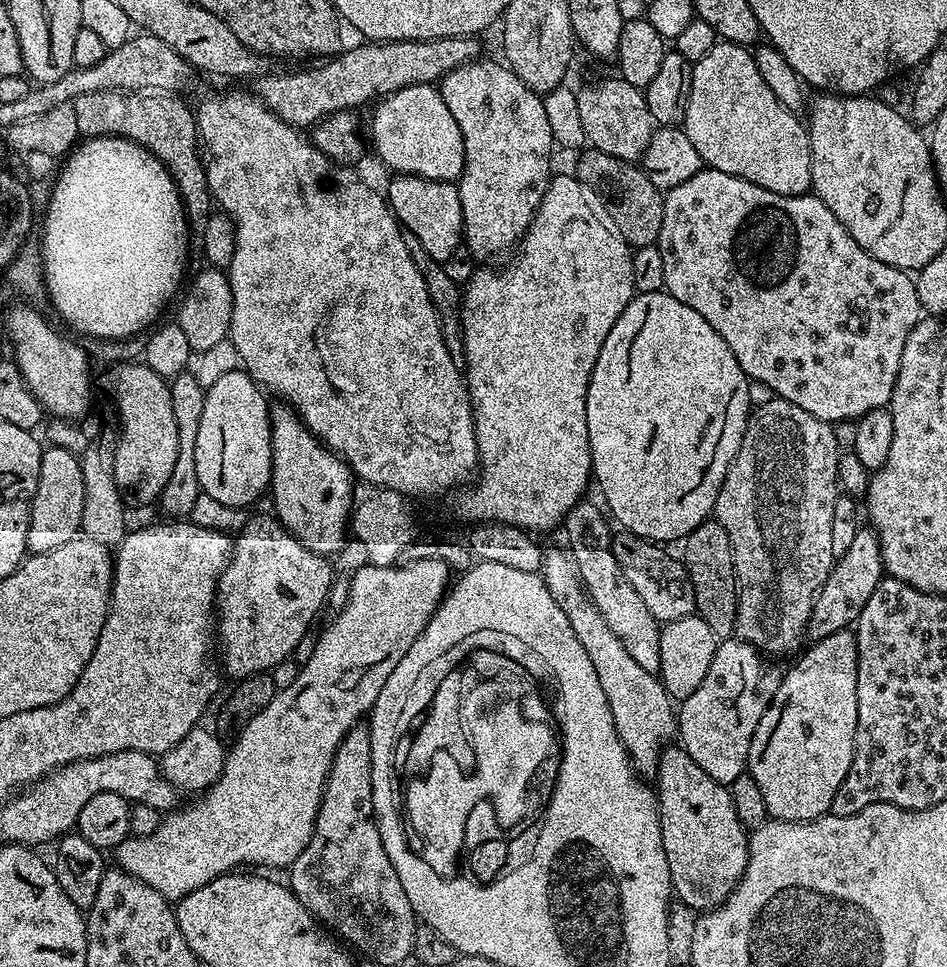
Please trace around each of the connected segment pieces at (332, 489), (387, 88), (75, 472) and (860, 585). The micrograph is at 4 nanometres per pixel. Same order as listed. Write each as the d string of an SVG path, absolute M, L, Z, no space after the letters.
M284 402L271 405L272 413L272 482L270 495L275 508L274 515L285 530L302 546L321 554L333 554L344 544L344 535L350 532L350 517L354 511L352 480L354 473L348 463L341 460L332 449L321 444L308 429L296 409Z
M447 36L446 38L434 38L433 40L393 40L391 42L360 42L357 48L341 51L339 54L333 55L331 58L325 59L321 68L304 68L301 72L292 72L289 76L272 76L273 74L265 74L255 81L255 95L260 97L260 101L266 105L274 115L282 118L288 124L293 124L295 128L301 130L311 129L320 123L326 116L332 116L335 112L347 112L349 110L360 110L363 104L371 105L373 102L379 101L381 98L391 96L393 92L402 90L406 86L418 86L419 84L435 85L443 80L446 74L450 74L458 66L468 63L470 60L477 59L481 55L479 39L470 36Z
M45 447L40 454L38 486L32 499L32 508L28 511L28 533L26 542L28 552L45 552L58 550L66 542L81 535L82 502L86 502L86 486L82 486L81 457L69 450Z
M861 526L858 534L854 534L854 542L850 542L850 550L833 563L826 582L820 587L812 607L812 617L808 620L807 639L815 642L835 632L851 629L862 614L862 606L870 602L870 594L874 594L885 576L880 540L871 526Z

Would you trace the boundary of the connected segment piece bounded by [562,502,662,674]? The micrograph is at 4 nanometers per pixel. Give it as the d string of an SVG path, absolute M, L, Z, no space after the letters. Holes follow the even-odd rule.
M581 502L570 510L570 514L562 522L562 529L568 535L567 547L570 549L572 560L580 572L580 581L584 583L584 588L588 592L588 597L594 602L594 606L606 618L606 626L614 630L614 635L622 646L642 666L642 670L656 674L659 673L660 663L662 662L660 641L661 621L650 614L646 602L638 598L638 590L626 582L626 574L612 553L613 529L608 529L610 520L602 511L601 505L588 504ZM600 508L601 512L600 513ZM572 547L572 548L571 548Z

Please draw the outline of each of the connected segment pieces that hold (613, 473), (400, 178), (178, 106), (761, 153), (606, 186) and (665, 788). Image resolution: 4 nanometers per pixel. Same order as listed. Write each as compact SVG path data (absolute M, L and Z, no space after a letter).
M666 291L642 292L633 295L632 301L622 310L618 322L606 334L606 342L602 342L602 350L598 354L598 362L592 371L592 380L588 383L588 393L586 394L586 430L590 438L590 454L592 455L592 475L594 484L600 487L600 492L604 495L603 503L608 503L607 511L611 519L620 523L619 527L626 532L633 532L647 540L657 542L668 542L664 540L683 541L684 537L691 534L703 520L709 519L713 515L718 498L718 490L722 490L722 482L726 478L726 470L734 462L738 450L742 446L744 431L748 425L750 415L750 405L748 402L748 382L744 375L742 366L738 366L738 358L726 346L726 342L698 314L698 310L690 310L686 302L678 302Z
M396 174L391 177L393 180L388 184L386 199L388 207L396 215L400 222L400 227L405 232L412 232L418 242L422 242L422 250L430 254L430 258L441 262L448 261L452 254L462 244L464 238L464 219L462 218L462 198L459 187L450 180L427 180L421 176L406 176Z
M98 92L79 96L71 101L70 116L74 128L85 132L85 137L121 136L133 140L138 146L150 150L166 165L174 178L176 187L185 205L190 206L190 232L193 237L202 238L206 234L206 222L214 211L214 197L208 189L208 173L201 149L198 147L196 113L183 100L183 95L171 92Z
M718 42L706 54L706 58L695 61L692 65L692 85L690 86L690 102L686 106L686 118L683 122L684 133L694 142L694 150L698 150L701 161L707 167L717 168L726 174L734 174L743 180L754 182L754 186L762 186L762 190L770 190L774 194L786 194L787 196L802 196L811 189L812 186L812 151L810 150L810 138L805 121L797 113L786 110L778 98L770 91L770 86L766 86L766 81L762 74L758 74L755 55L743 44L730 44L727 42Z
M594 147L581 151L579 156L580 161L574 169L576 179L584 183L584 187L595 197L598 204L600 199L599 207L603 215L610 221L616 233L628 243L628 247L635 250L655 244L662 230L664 196L661 189L656 188L654 182L650 182L643 167L630 160L619 160L618 157L602 153Z
M668 746L659 753L656 761L654 792L660 802L660 825L662 826L662 850L666 850L666 862L670 862L670 878L675 899L688 908L711 910L723 904L746 870L748 861L749 833L734 810L734 798L729 785L714 782L694 758L686 754L683 746Z

